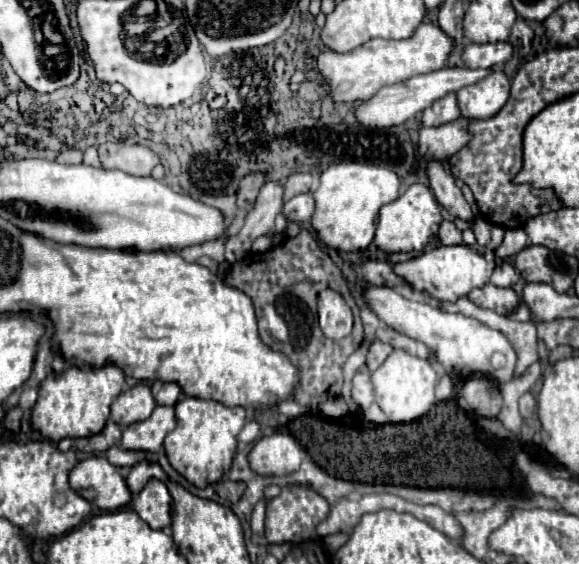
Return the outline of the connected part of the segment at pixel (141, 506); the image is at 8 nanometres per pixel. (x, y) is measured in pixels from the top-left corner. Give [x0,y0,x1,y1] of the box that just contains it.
[132,480,172,528]

